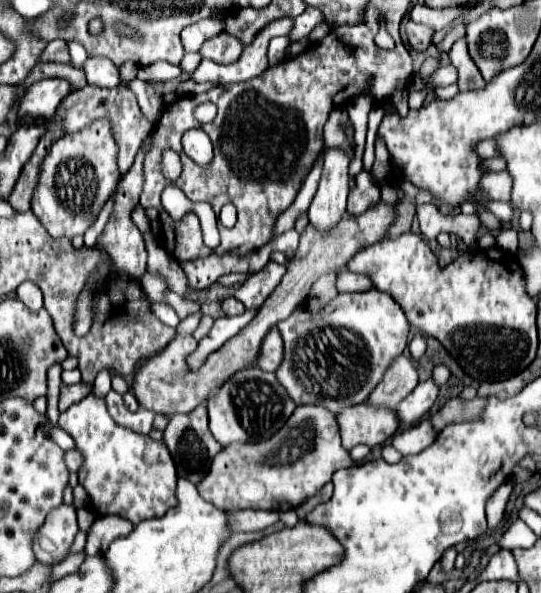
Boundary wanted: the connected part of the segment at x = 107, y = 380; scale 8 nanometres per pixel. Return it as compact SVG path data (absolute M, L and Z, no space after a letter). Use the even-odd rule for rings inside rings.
M103 370L103 372L99 372L99 376L93 382L93 394L99 398L105 398L109 390L111 390L111 374L107 370Z

